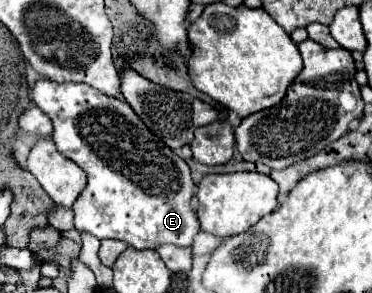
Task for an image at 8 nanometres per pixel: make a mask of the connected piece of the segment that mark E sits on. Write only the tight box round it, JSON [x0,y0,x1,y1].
[31,78,199,250]

